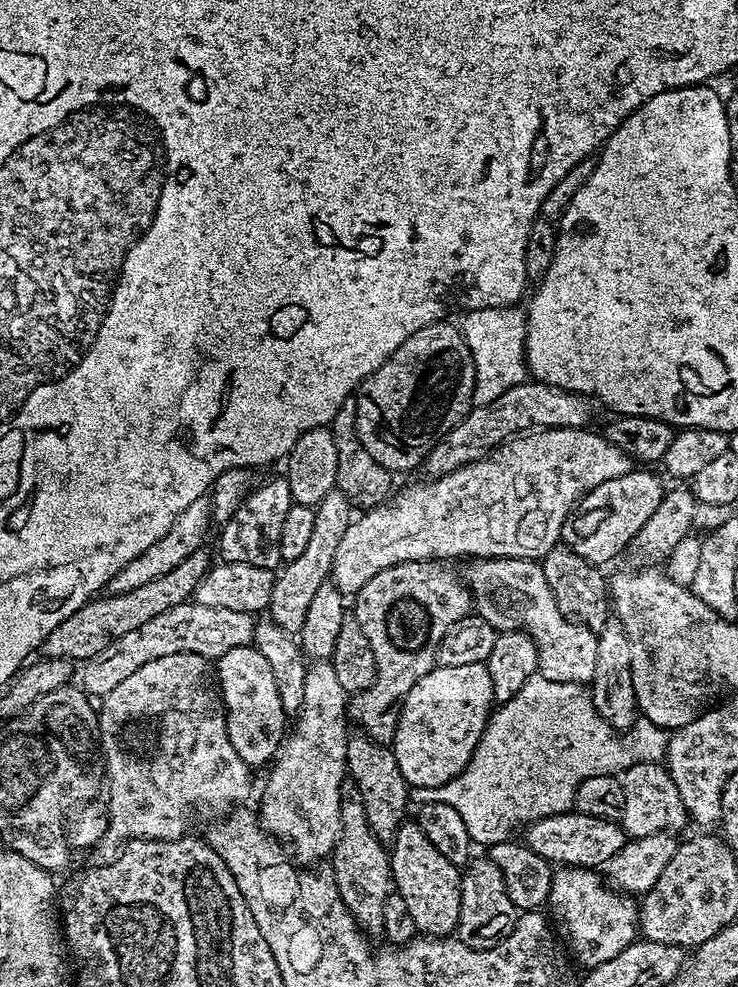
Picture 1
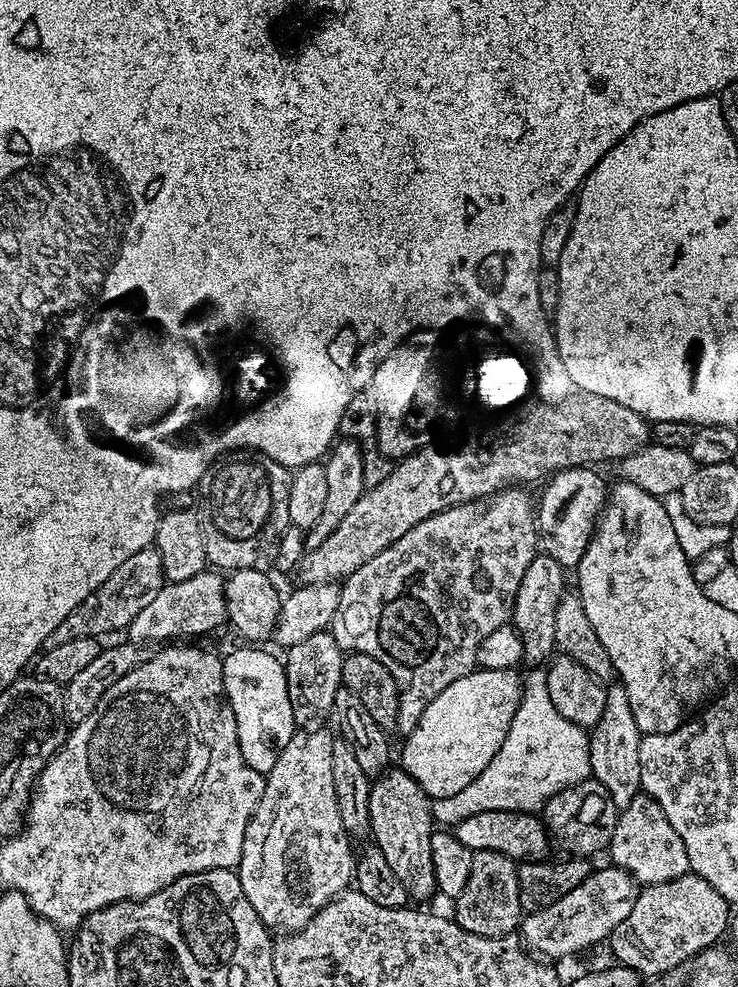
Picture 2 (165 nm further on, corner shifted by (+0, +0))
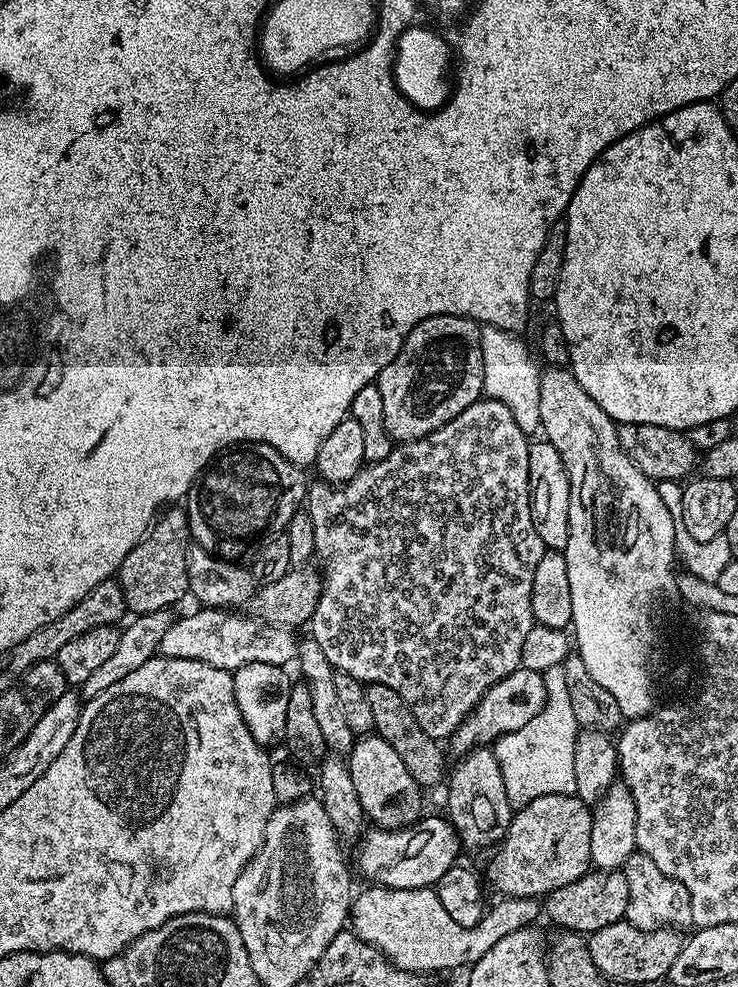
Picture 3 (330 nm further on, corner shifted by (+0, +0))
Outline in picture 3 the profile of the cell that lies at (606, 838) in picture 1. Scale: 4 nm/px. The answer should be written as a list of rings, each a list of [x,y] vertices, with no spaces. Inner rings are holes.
[[[425,815],[413,823],[410,827],[404,828],[377,828],[369,829],[359,841],[358,866],[361,872],[373,885],[380,885],[390,889],[420,889],[433,887],[446,870],[455,866],[461,859],[462,841],[460,833],[457,832],[451,820],[443,815]]]

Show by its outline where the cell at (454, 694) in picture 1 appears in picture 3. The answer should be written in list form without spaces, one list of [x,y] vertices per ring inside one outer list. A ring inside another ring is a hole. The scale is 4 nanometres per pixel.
[[[516,667],[511,674],[489,689],[479,704],[462,721],[460,728],[451,737],[450,744],[457,748],[457,753],[463,754],[480,745],[491,745],[514,730],[522,730],[522,726],[538,718],[538,714],[546,706],[550,684],[544,680],[546,676],[543,672]]]

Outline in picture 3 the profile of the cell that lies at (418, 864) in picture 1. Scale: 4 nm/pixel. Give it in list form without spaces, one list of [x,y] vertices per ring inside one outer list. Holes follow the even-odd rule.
[[[375,734],[359,737],[353,743],[352,751],[347,753],[346,759],[350,778],[354,778],[354,786],[358,789],[358,802],[362,802],[365,817],[375,827],[410,827],[425,815],[425,793],[420,784],[414,782],[414,778],[410,778],[406,762],[398,758],[398,753],[394,751],[394,746],[390,746],[390,742]]]

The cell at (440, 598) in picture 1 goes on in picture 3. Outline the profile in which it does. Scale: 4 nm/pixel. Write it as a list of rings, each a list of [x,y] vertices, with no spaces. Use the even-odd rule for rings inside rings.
[[[481,398],[466,406],[458,418],[446,422],[446,426],[439,427],[437,431],[422,439],[401,441],[381,462],[367,463],[354,478],[344,484],[334,485],[327,480],[317,479],[316,484],[309,483],[306,488],[306,511],[314,526],[315,555],[319,559],[329,560],[336,567],[326,576],[316,613],[309,623],[311,639],[322,646],[326,658],[336,671],[350,674],[365,685],[380,684],[397,691],[398,696],[410,706],[422,730],[437,740],[446,740],[455,735],[462,721],[489,689],[518,667],[522,658],[522,644],[534,625],[534,570],[538,566],[538,558],[542,558],[546,549],[542,538],[538,538],[532,517],[532,495],[528,492],[529,447],[529,437],[524,435],[518,422],[514,422],[514,414],[510,414],[510,409],[497,400]],[[448,480],[452,480],[452,484],[464,484],[464,488],[452,488],[452,492],[456,492],[452,500],[448,500]]]

